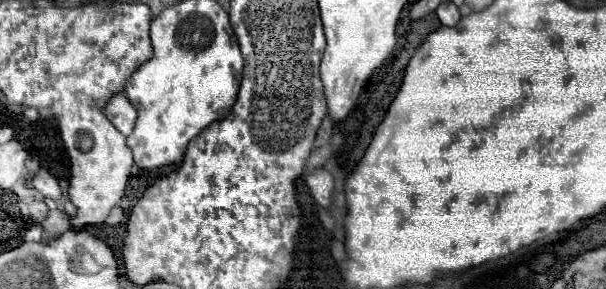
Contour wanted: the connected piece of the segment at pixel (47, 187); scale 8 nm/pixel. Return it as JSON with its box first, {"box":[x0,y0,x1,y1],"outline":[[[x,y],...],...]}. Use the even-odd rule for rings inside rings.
{"box":[32,168,62,198],"outline":[[[38,168],[38,172],[34,174],[32,178],[32,186],[42,194],[42,196],[48,196],[48,198],[60,198],[62,196],[62,190],[56,182],[56,178],[52,178],[52,174],[46,170],[46,168]]]}

